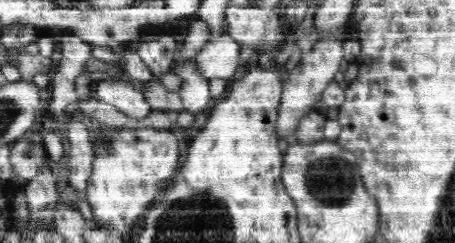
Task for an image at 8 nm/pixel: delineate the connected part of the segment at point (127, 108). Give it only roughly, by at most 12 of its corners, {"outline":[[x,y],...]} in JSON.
{"outline":[[90,83],[90,96],[137,120],[153,110],[137,83]]}

